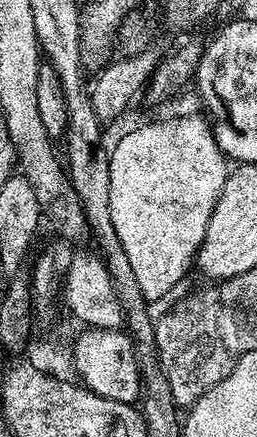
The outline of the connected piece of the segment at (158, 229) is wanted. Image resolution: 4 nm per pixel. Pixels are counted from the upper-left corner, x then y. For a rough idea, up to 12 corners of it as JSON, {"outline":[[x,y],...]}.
{"outline":[[202,116],[126,132],[112,226],[147,301],[195,263],[228,175]]}

